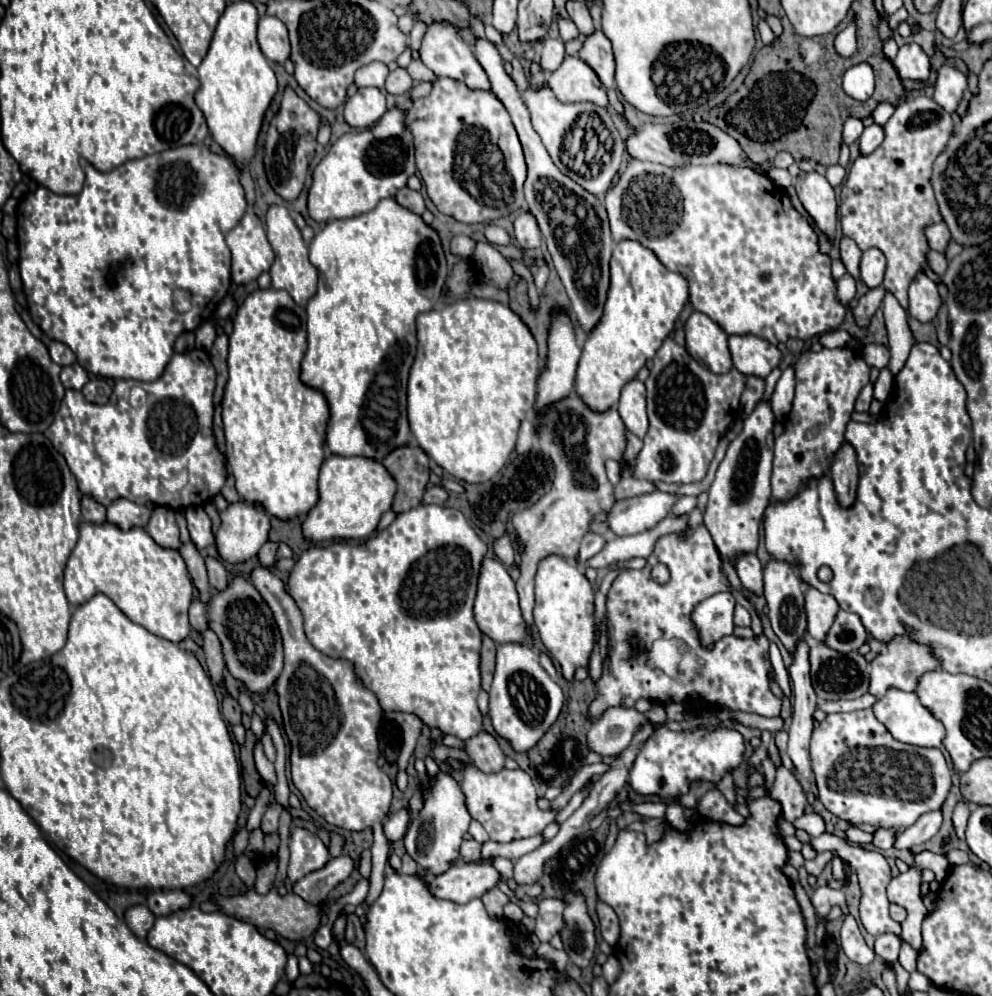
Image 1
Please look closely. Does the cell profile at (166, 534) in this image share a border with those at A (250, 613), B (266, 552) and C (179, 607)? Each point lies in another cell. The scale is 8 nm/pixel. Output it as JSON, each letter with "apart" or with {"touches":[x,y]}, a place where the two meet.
{"A":"apart","B":"apart","C":{"touches":[157,543]}}

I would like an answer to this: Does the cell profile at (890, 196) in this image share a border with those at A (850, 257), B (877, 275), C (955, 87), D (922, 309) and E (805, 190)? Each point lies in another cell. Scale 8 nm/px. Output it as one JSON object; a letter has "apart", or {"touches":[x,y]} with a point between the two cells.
{"A":{"touches":[854,241]},"B":{"touches":[884,258]},"C":{"touches":[940,106]},"D":{"touches":[908,289]},"E":{"touches":[837,211]}}

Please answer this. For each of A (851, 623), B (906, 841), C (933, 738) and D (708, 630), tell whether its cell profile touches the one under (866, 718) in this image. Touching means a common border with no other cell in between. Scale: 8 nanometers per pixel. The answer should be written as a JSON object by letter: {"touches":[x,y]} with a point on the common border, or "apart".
{"A":"apart","B":{"touches":[917,819]},"C":{"touches":[898,739]},"D":"apart"}

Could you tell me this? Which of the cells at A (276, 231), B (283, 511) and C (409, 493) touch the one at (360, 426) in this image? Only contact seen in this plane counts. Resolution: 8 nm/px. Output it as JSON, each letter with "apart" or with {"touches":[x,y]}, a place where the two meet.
{"A":{"touches":[317,275]},"B":{"touches":[314,387]},"C":{"touches":[396,447]}}

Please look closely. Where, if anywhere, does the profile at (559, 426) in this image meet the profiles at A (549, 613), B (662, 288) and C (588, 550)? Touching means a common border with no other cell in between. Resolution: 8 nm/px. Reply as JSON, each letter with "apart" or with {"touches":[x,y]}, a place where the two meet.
{"A":{"touches":[535,576]},"B":{"touches":[588,407]},"C":{"touches":[580,545]}}

